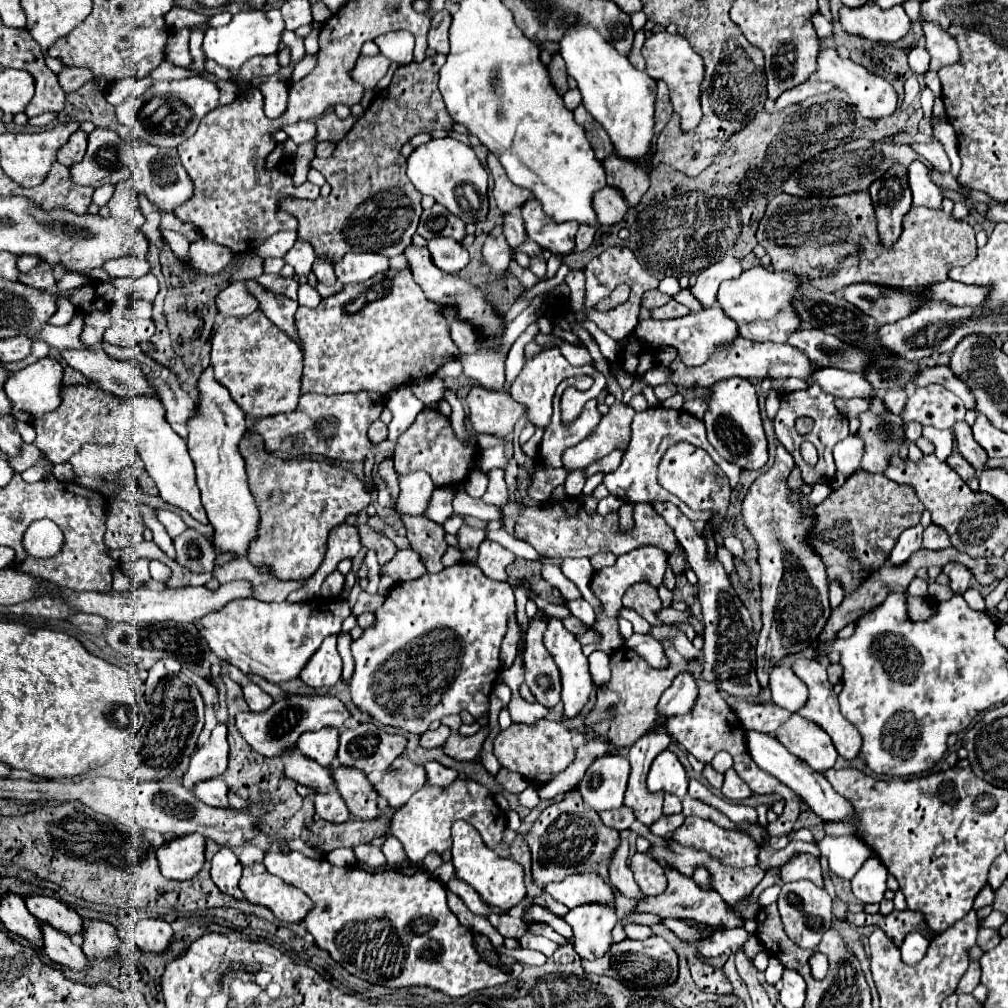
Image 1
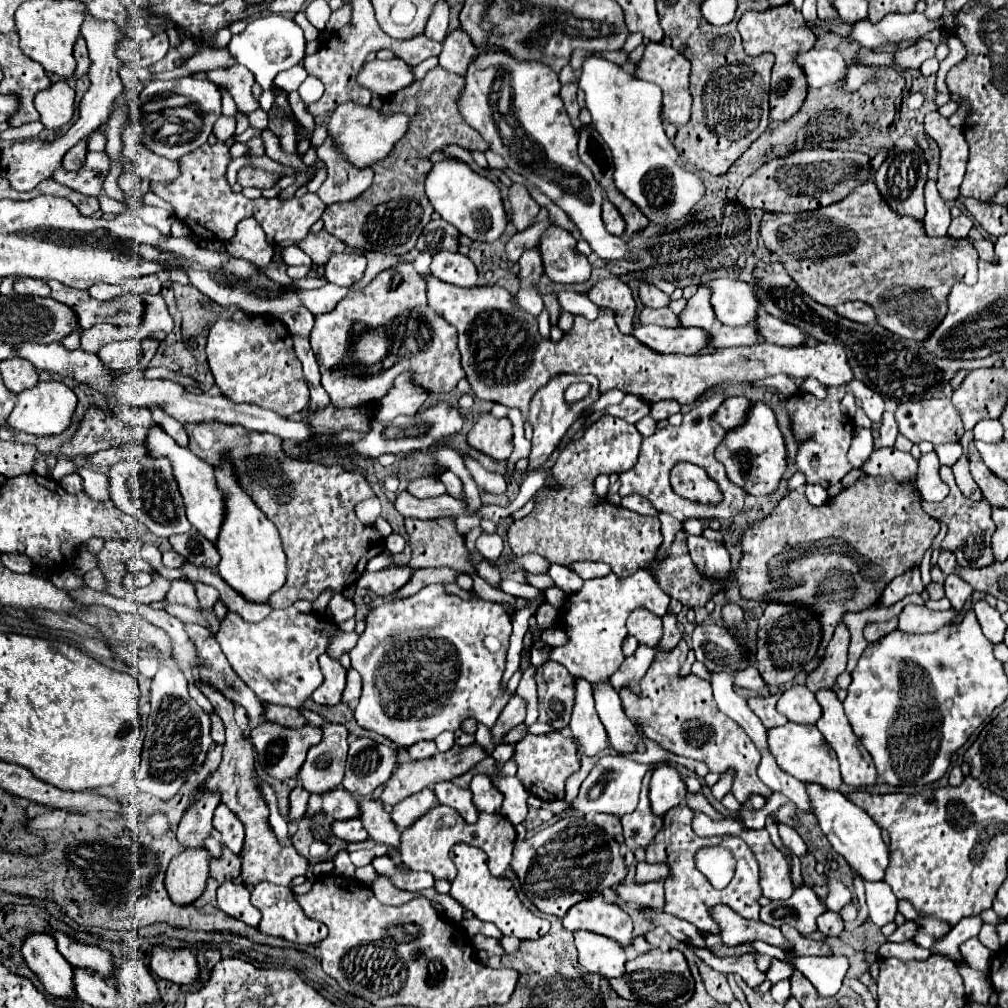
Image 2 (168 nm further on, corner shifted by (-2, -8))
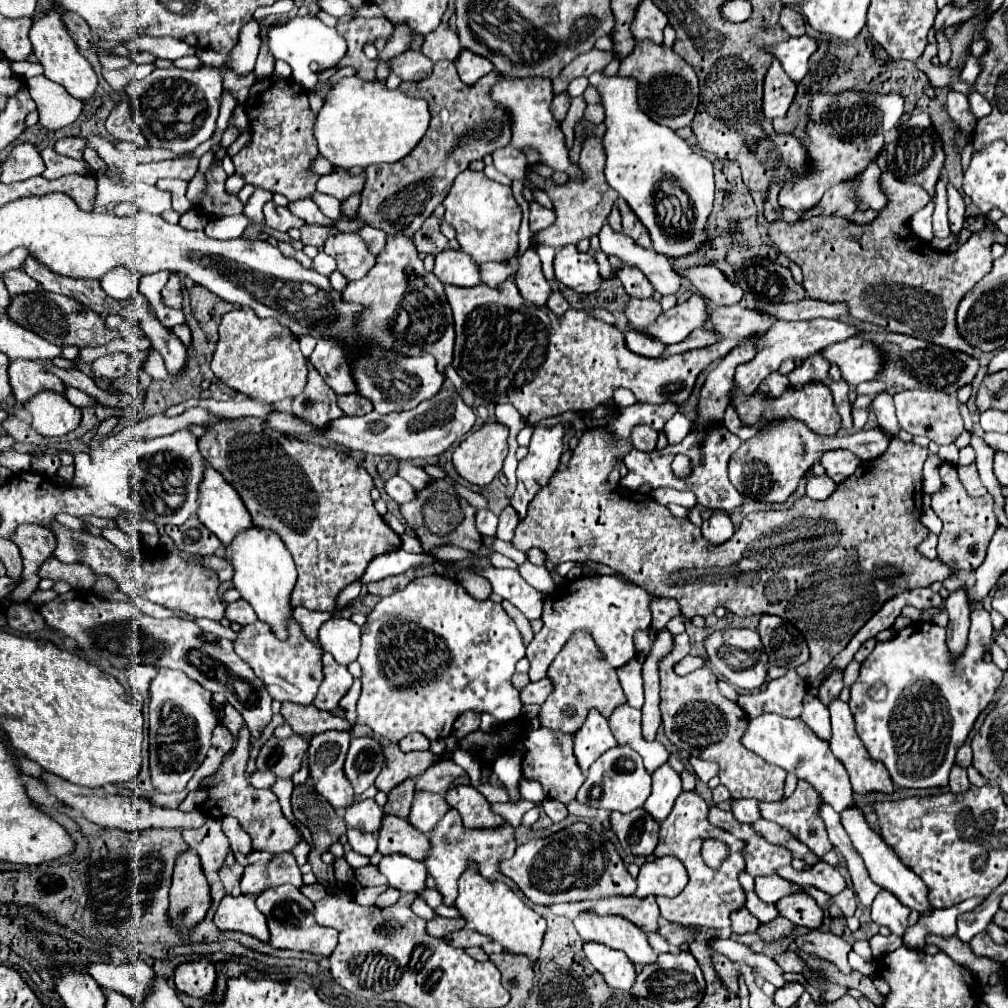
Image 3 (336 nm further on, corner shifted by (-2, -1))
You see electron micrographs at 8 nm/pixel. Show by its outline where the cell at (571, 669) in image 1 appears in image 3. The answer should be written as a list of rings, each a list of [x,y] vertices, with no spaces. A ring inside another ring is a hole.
[[[589,710],[583,726],[573,734],[573,738],[575,738],[575,758],[583,772],[587,772],[587,768],[603,752],[617,746],[607,720],[597,710]]]

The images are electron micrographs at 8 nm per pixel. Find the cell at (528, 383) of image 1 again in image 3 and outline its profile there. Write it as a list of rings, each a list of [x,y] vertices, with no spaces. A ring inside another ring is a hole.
[[[561,422],[555,426],[535,426],[529,454],[517,466],[517,490],[511,498],[511,506],[517,510],[519,518],[525,518],[527,504],[555,474],[563,452],[563,436],[565,426]]]

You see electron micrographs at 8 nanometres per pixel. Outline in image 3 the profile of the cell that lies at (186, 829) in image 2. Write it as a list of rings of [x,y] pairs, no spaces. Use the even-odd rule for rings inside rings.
[[[207,818],[207,824],[203,824],[201,828],[181,830],[181,834],[189,848],[199,854],[205,874],[215,872],[223,866],[223,860],[229,852],[229,840],[221,830],[219,820]]]

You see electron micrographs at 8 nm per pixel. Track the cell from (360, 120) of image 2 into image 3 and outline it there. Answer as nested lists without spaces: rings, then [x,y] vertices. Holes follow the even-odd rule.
[[[355,76],[331,86],[331,92],[317,114],[315,138],[319,152],[341,168],[367,168],[371,164],[397,162],[405,158],[429,128],[429,108],[421,98],[409,98],[399,90],[387,90],[381,82],[367,82]]]

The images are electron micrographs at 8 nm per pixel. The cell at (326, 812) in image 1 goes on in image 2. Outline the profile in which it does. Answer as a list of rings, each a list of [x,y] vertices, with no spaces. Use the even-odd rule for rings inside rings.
[[[355,819],[355,821],[335,821],[333,823],[333,833],[347,841],[347,843],[359,843],[359,841],[365,841],[369,837],[369,833],[365,831],[361,819]]]

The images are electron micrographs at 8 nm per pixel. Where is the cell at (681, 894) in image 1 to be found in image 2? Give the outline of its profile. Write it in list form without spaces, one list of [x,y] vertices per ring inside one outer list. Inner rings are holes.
[[[727,907],[715,909],[715,921],[719,921],[719,927],[723,929],[721,939],[727,945],[765,941],[765,943],[779,947],[779,949],[785,949],[785,951],[793,949],[793,945],[783,937],[781,929],[765,925],[763,921],[743,919],[737,913],[731,913],[731,909],[727,909]]]

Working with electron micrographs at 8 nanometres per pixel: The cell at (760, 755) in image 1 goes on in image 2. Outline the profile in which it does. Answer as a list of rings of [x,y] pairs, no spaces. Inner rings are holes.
[[[807,785],[807,793],[811,793],[815,817],[819,819],[819,825],[833,849],[845,857],[849,867],[865,881],[883,881],[885,869],[889,867],[889,847],[885,845],[877,823],[839,791],[825,791],[819,785]]]

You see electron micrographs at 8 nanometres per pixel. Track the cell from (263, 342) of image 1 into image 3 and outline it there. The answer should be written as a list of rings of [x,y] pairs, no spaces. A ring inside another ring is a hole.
[[[239,308],[223,314],[211,370],[235,392],[267,404],[275,404],[285,398],[293,400],[307,384],[305,356],[301,354],[295,334],[275,322],[275,318],[259,318],[251,308]]]

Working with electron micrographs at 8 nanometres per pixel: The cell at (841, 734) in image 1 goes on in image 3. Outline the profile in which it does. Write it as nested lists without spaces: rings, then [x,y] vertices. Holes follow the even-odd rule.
[[[831,700],[829,712],[831,712],[831,740],[829,740],[829,744],[831,744],[833,754],[835,754],[835,756],[843,762],[843,766],[847,768],[853,790],[859,792],[859,794],[867,794],[867,792],[873,792],[873,790],[875,790],[875,792],[885,792],[885,794],[893,792],[895,786],[893,786],[893,782],[891,782],[891,778],[889,778],[887,768],[885,768],[881,762],[873,760],[873,758],[869,756],[869,752],[865,750],[863,742],[859,740],[859,736],[857,736],[857,732],[855,732],[855,722],[853,722],[853,714],[851,714],[851,710],[849,710],[849,704],[845,704],[845,702],[841,702],[841,700]]]

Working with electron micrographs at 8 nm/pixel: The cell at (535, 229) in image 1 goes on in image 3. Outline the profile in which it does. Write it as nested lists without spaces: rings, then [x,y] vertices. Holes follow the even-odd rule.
[[[573,244],[557,250],[553,268],[555,268],[555,278],[565,286],[573,288],[575,292],[589,294],[599,288],[601,276],[593,254],[581,254]]]

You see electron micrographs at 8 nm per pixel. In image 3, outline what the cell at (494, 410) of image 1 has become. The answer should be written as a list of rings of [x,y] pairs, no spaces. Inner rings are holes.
[[[501,422],[483,424],[477,432],[469,434],[453,452],[455,470],[471,484],[485,486],[497,472],[509,452],[509,428]]]

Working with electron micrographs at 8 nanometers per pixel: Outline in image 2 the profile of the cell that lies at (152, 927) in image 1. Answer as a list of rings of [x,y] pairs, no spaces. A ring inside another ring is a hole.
[[[155,947],[151,957],[151,971],[177,985],[195,985],[199,981],[197,959],[187,949],[171,951],[167,947]]]

